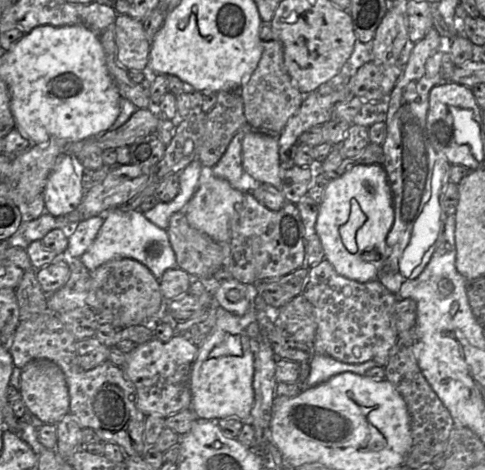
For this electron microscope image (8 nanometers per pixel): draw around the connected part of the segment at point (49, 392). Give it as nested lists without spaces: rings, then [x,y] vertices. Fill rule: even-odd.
[[[35,359],[21,369],[20,393],[26,408],[44,424],[57,425],[70,413],[64,373],[50,360]]]

